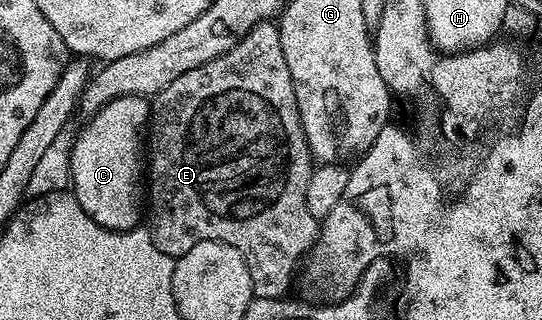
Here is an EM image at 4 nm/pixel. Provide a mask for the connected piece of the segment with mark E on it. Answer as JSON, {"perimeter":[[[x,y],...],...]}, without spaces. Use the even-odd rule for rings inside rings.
{"perimeter":[[[267,22],[258,24],[248,35],[243,36],[232,50],[220,54],[220,58],[212,58],[212,62],[204,62],[204,66],[196,66],[196,70],[188,70],[188,74],[180,74],[172,86],[164,86],[158,95],[153,97],[150,105],[150,123],[148,125],[148,231],[156,246],[164,254],[175,258],[184,255],[198,242],[219,240],[234,246],[243,255],[251,275],[251,286],[254,296],[281,300],[287,295],[290,283],[295,283],[296,269],[303,263],[304,257],[314,247],[320,231],[320,220],[308,210],[306,195],[308,194],[308,178],[312,171],[310,147],[304,138],[304,126],[300,122],[296,94],[292,86],[292,74],[288,70],[288,62],[284,62],[284,46],[280,46],[278,24]]]}

